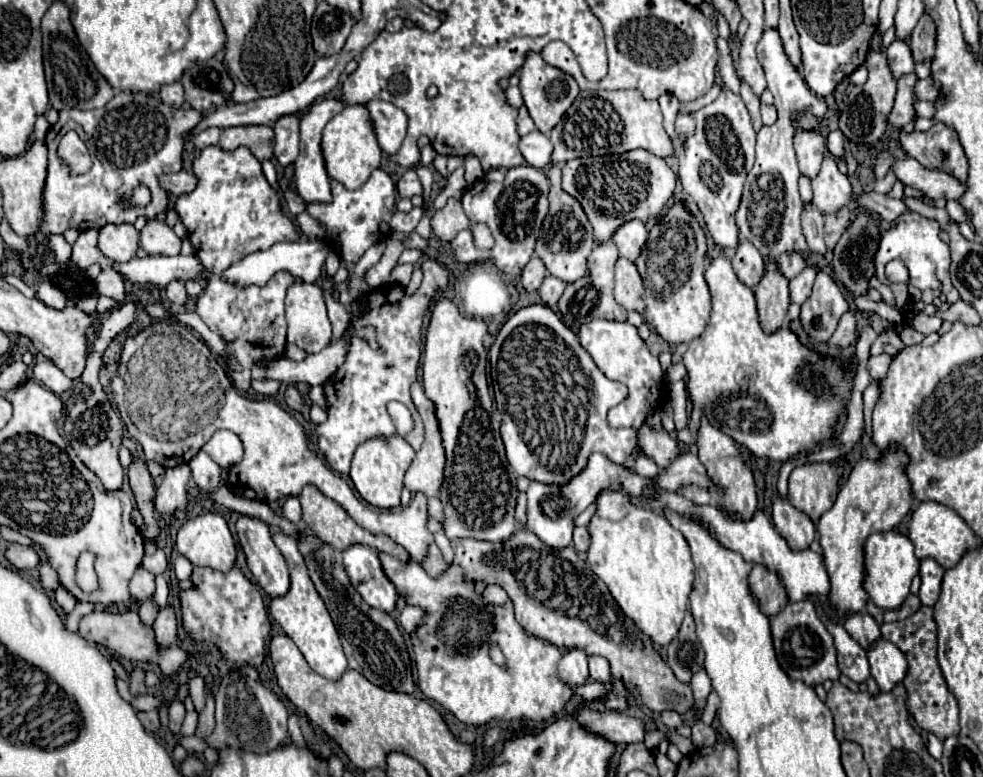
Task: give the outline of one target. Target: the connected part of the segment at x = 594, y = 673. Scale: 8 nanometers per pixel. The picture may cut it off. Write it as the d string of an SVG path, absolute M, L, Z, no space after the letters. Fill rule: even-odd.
M590 656L590 678L598 680L598 682L610 682L612 674L610 674L610 664L606 658L602 656Z

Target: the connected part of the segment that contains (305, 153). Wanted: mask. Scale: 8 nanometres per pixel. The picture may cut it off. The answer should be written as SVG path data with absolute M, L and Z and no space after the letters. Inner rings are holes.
M322 98L322 100L314 102L304 112L304 116L300 120L300 154L294 162L294 166L296 166L296 190L306 202L316 202L316 200L318 202L330 202L332 200L332 196L330 196L330 178L328 178L328 172L326 172L324 156L322 156L322 132L324 132L326 122L334 114L338 114L342 108L344 108L342 100Z

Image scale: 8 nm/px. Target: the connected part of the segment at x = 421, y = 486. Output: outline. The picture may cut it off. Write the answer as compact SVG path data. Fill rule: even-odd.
M414 382L412 386L412 400L422 416L424 422L424 444L416 452L406 476L404 476L404 486L414 494L422 492L428 498L438 496L438 490L442 486L442 476L444 476L444 448L440 440L440 430L438 430L438 420L434 414L434 404L426 398L422 384Z

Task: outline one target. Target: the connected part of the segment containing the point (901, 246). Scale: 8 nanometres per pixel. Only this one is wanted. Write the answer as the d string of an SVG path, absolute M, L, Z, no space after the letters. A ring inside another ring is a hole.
M912 212L902 214L896 222L892 222L892 228L882 230L882 240L878 242L878 252L874 254L876 278L882 284L892 286L892 292L896 296L896 310L900 314L906 312L906 306L910 302L910 294L908 294L908 286L906 284L890 284L886 274L884 274L886 262L890 262L894 258L900 258L908 266L908 270L910 270L910 286L916 286L920 290L924 290L924 288L942 288L944 294L946 294L948 304L954 304L960 298L958 290L952 286L950 274L948 274L950 248L948 248L948 244L944 244L938 238L938 232L940 232L940 224L936 220L928 220L928 218L924 218L920 214L912 214Z

